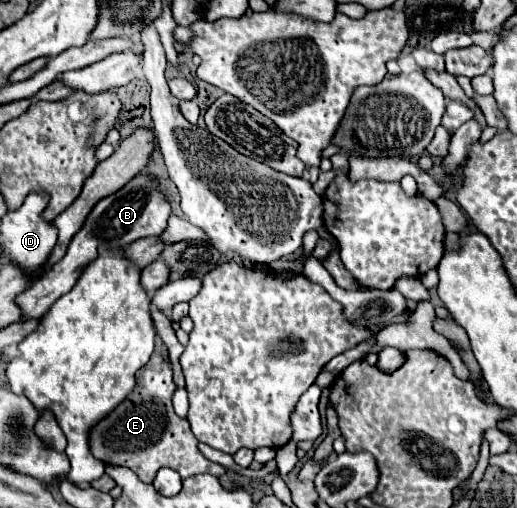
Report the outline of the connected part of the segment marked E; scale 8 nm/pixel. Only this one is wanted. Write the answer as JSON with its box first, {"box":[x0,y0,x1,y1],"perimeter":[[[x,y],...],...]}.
{"box":[91,353,225,483],"perimeter":[[[153,353],[151,359],[149,359],[149,365],[143,365],[141,371],[137,371],[137,379],[139,379],[139,395],[137,395],[137,387],[135,387],[135,391],[117,409],[113,409],[103,421],[99,421],[93,427],[93,431],[91,431],[91,453],[97,459],[101,459],[103,463],[123,465],[123,467],[133,469],[137,473],[137,477],[141,481],[145,481],[145,483],[153,483],[153,477],[155,477],[159,467],[175,469],[181,475],[181,479],[191,477],[191,475],[199,475],[199,473],[209,473],[209,475],[215,475],[215,477],[223,477],[225,475],[225,467],[203,457],[203,453],[197,447],[199,441],[191,433],[189,421],[187,419],[179,419],[175,415],[175,411],[173,411],[171,397],[173,397],[177,387],[175,387],[173,377],[171,377],[169,361],[165,361],[159,353]]]}

